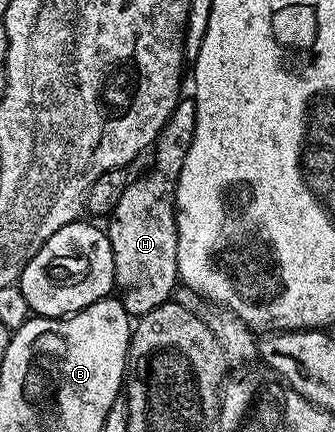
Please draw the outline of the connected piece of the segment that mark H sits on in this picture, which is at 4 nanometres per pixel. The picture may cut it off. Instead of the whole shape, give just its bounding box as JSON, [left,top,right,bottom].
[107,97,197,317]

